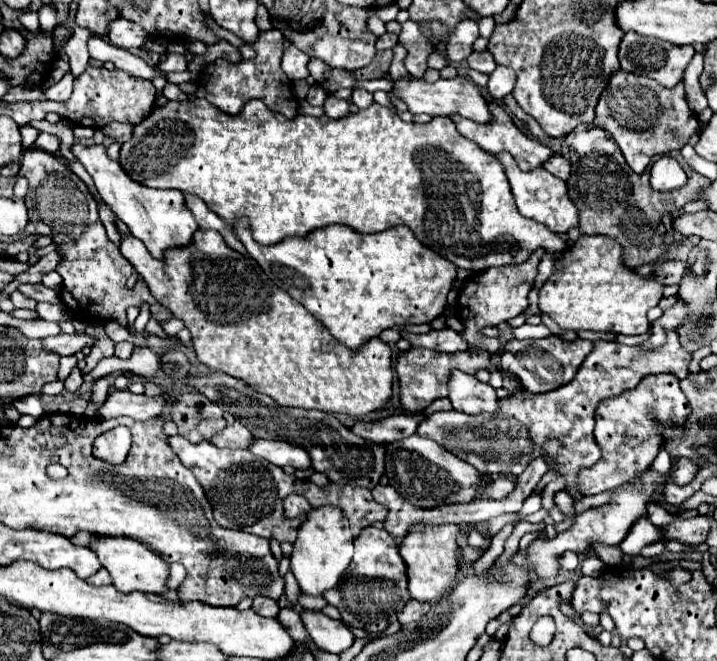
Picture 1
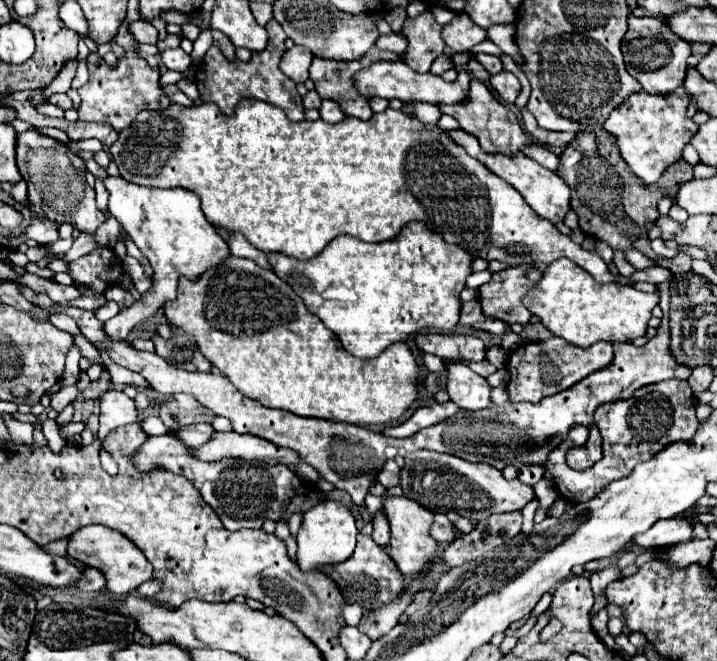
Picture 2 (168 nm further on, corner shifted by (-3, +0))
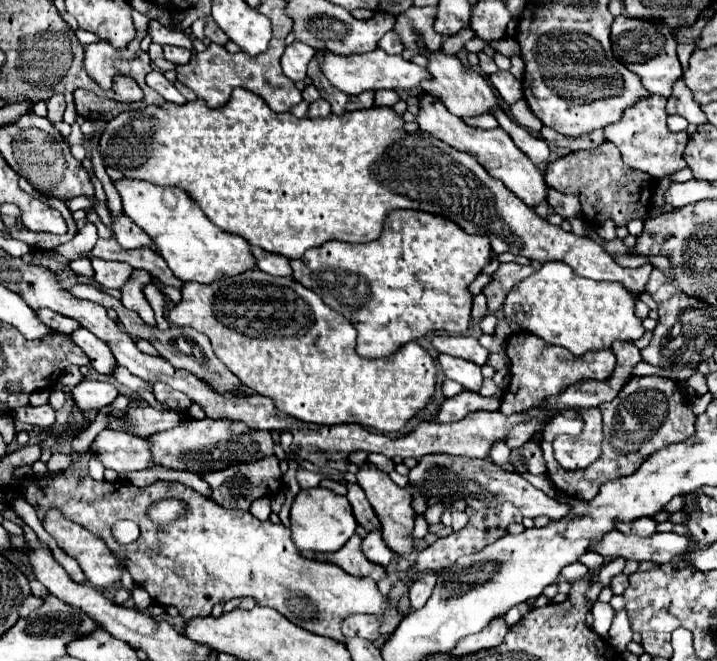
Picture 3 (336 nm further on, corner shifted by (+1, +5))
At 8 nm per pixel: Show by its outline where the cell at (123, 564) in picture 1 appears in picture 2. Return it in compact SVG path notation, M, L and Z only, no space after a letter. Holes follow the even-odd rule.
M87 525L77 529L71 537L69 537L69 545L67 545L67 555L71 559L77 559L79 563L85 563L87 567L95 567L99 569L107 583L105 589L113 595L127 595L133 593L143 581L147 581L153 573L151 563L145 559L145 555L121 533L103 527L103 525Z

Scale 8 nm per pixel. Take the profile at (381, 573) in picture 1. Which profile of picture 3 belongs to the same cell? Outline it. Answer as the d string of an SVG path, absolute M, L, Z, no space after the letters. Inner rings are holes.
M353 534L349 538L349 542L337 552L337 554L311 554L311 552L303 552L303 556L311 558L311 560L319 560L319 562L329 562L339 566L341 570L345 570L351 576L359 576L359 578L373 578L375 582L379 582L381 578L387 576L387 568L381 564L371 562L363 550L361 550L361 536Z

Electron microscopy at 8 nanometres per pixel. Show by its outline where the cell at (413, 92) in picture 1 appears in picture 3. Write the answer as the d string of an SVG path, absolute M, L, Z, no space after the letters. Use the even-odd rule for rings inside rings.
M377 48L369 54L353 54L351 58L343 58L343 56L335 56L335 54L325 54L325 62L323 62L323 74L327 76L327 80L347 92L347 94L361 94L365 90L381 90L381 88L389 88L389 90L417 90L419 84L423 80L431 80L431 74L413 64L403 60L401 56L389 56L385 50Z

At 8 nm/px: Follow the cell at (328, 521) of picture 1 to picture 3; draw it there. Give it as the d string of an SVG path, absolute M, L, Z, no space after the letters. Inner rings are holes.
M325 488L301 490L291 506L291 534L297 550L301 552L337 552L355 532L357 522L345 496Z

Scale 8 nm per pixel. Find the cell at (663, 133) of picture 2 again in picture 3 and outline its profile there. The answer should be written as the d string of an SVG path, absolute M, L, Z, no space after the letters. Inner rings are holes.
M663 96L641 98L639 102L635 102L633 106L629 106L623 112L623 116L617 124L609 124L603 128L605 138L619 148L623 162L635 170L651 174L653 178L671 176L687 166L683 160L683 148L685 148L689 136L687 136L687 132L671 132L667 128L665 104L667 104L667 98L663 98Z

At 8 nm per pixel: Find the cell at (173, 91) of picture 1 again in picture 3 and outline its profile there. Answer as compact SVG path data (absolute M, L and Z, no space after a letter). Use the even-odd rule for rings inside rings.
M153 70L153 72L147 74L147 84L153 90L157 90L167 102L175 102L175 104L185 104L187 102L185 96L161 72L157 72L157 70Z

